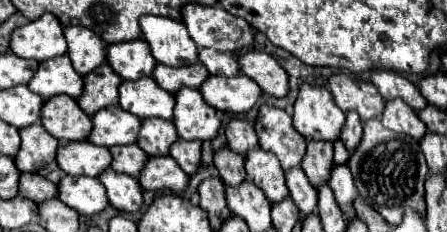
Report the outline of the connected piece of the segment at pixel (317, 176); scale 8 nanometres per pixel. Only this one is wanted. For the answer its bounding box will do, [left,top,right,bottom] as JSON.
[301,143,333,187]

